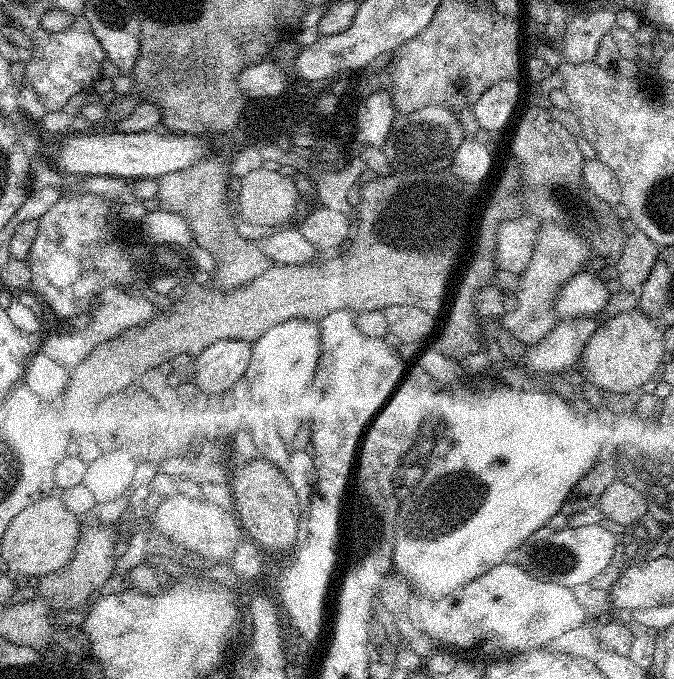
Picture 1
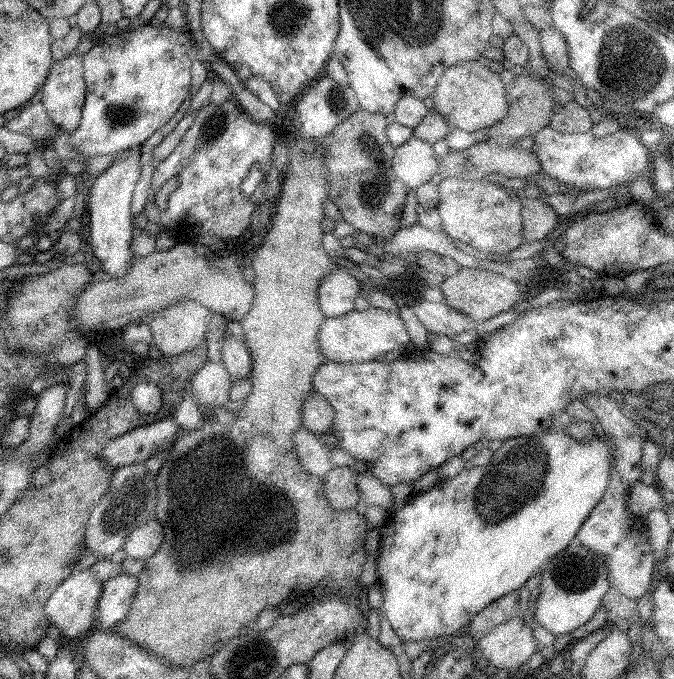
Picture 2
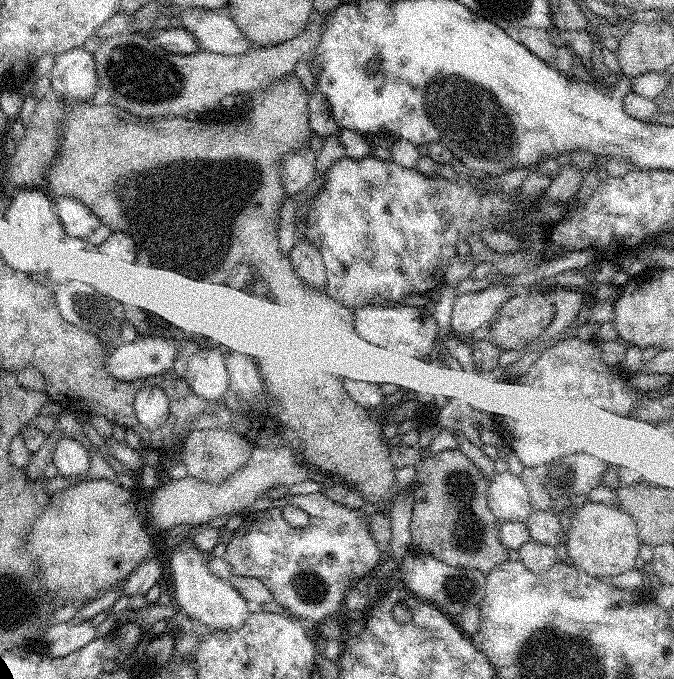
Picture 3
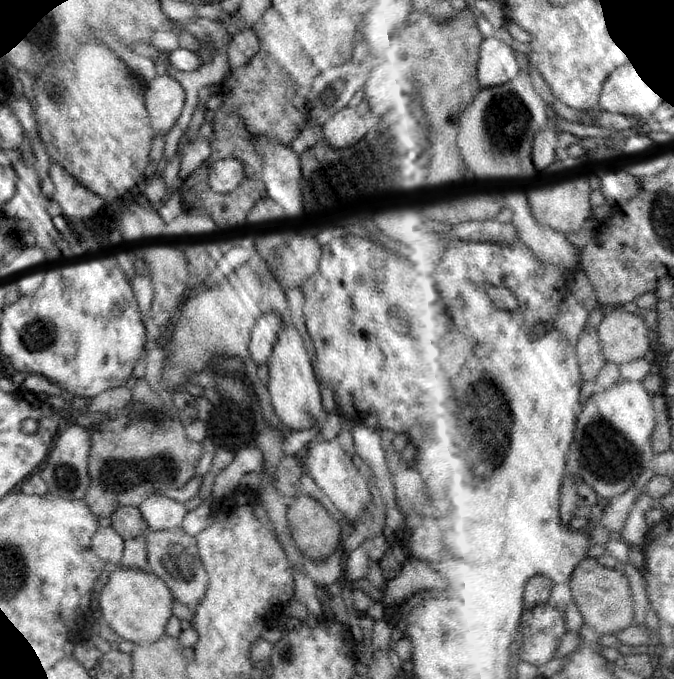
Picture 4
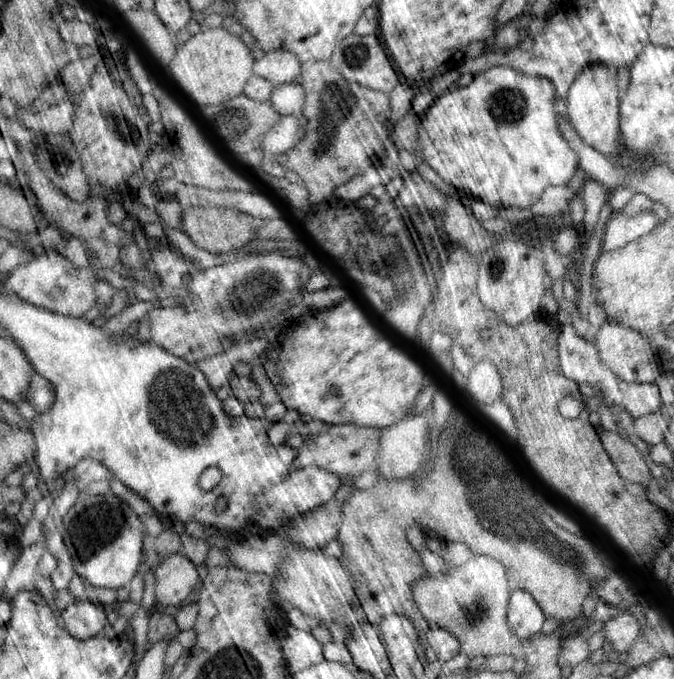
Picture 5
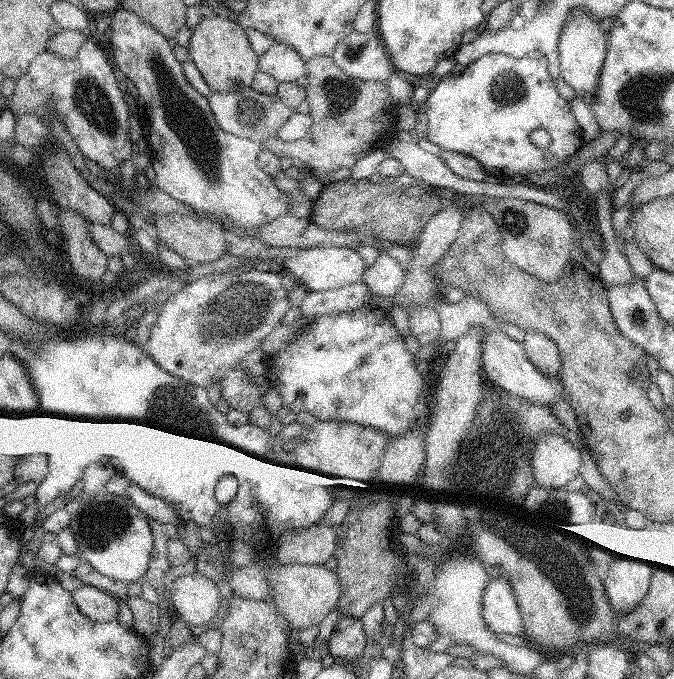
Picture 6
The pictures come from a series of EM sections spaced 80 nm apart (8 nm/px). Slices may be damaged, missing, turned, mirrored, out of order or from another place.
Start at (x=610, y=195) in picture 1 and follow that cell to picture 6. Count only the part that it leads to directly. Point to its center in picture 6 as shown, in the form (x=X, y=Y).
(x=500, y=613)

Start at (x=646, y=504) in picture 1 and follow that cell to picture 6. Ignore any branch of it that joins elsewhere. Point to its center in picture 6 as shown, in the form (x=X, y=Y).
(x=196, y=599)

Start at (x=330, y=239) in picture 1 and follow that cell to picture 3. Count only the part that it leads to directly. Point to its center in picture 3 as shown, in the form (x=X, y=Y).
(x=205, y=373)

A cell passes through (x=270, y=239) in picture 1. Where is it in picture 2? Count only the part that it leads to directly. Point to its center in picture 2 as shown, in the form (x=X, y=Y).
(x=235, y=356)

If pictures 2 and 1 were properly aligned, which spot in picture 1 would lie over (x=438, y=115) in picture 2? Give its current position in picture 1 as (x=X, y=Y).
(x=66, y=507)

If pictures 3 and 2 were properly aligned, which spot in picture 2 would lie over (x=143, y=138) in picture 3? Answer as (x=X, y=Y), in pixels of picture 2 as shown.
(x=213, y=619)

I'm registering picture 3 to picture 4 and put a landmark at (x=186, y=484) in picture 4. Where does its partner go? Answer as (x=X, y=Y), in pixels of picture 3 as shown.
(x=476, y=467)

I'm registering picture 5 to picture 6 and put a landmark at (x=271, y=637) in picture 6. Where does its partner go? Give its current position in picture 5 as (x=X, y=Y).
(x=254, y=601)

